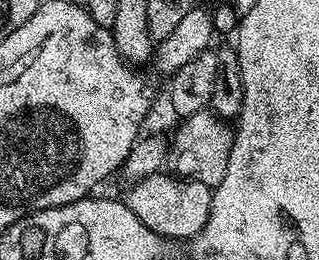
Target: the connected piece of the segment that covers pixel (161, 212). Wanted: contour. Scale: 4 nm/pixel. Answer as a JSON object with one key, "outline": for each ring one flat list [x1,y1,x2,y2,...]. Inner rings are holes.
{"outline":[[160,171,152,177,146,177,134,182,125,196,125,204,149,231,157,235,174,239,174,237,187,237,193,239,205,227,211,214,212,186,180,179],[167,176,167,177,166,177]]}

